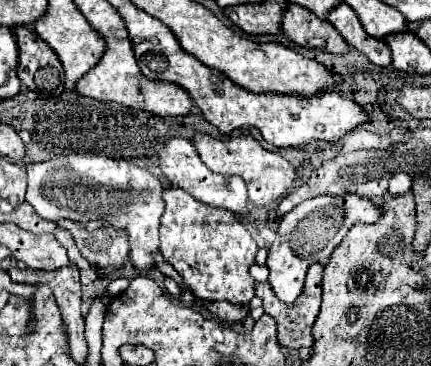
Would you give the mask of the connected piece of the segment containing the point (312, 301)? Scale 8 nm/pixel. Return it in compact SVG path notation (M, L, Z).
M313 265L309 269L309 275L305 279L305 287L303 287L303 293L299 295L299 301L295 305L283 305L273 289L269 287L269 283L255 283L255 295L263 301L263 309L265 313L269 313L275 321L277 321L277 337L279 337L279 345L281 347L287 347L287 349L301 349L301 347L307 347L311 349L313 347L313 335L311 335L311 327L317 319L317 313L319 313L319 307L321 307L321 277L323 277L323 267L321 265Z

